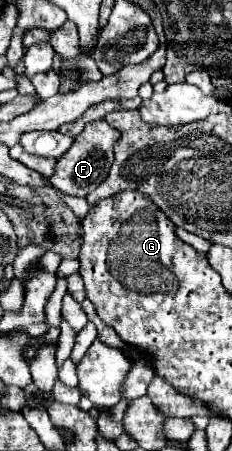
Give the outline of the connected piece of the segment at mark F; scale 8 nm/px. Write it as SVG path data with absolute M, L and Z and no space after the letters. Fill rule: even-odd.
M106 121L86 123L82 133L78 133L78 137L74 137L72 147L62 157L58 157L54 175L48 179L48 183L66 195L86 197L106 179L106 173L110 171L110 165L114 161L112 147L118 137L120 137L120 133L114 127L110 127Z

